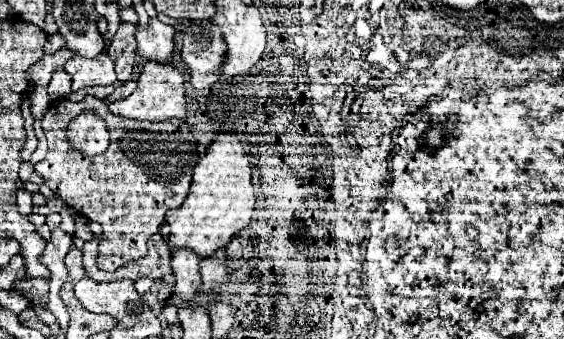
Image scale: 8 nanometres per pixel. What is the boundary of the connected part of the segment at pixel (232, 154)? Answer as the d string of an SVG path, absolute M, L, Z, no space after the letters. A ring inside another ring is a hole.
M219 130L207 146L205 154L197 160L191 192L185 202L167 212L167 224L171 228L169 242L175 248L189 248L197 256L211 256L217 248L225 248L231 238L247 228L253 220L253 168L249 168L249 150L275 150L283 142L273 144L241 144L237 134L267 134L267 132L233 132ZM217 174L217 176L213 176ZM217 196L217 198L213 198ZM249 212L249 214L247 214Z

